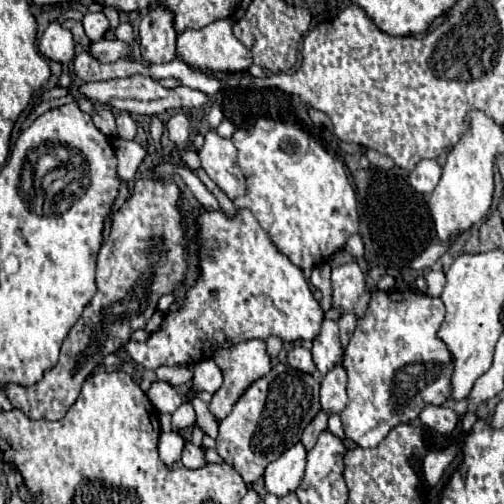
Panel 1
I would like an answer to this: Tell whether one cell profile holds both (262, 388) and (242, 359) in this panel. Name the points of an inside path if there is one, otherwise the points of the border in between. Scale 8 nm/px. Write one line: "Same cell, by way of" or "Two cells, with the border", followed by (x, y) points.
Two cells, with the border (218, 422), (233, 410), (233, 405), (235, 405), (251, 383), (261, 379), (261, 377), (264, 377), (271, 371), (274, 361)

